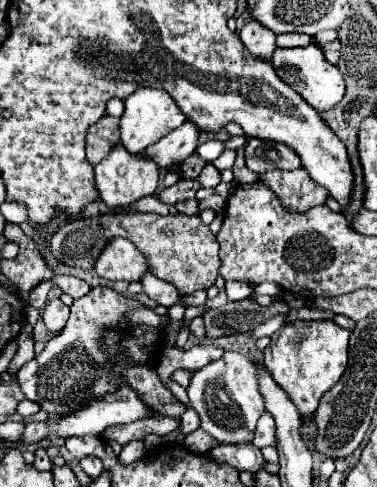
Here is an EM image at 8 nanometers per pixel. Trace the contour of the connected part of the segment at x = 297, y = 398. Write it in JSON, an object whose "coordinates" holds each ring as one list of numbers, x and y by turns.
{"coordinates":[[332,319,292,321,270,337,270,345,262,351,262,363,302,415,312,415,320,397,342,377,348,363,348,337,350,331,338,327]]}

